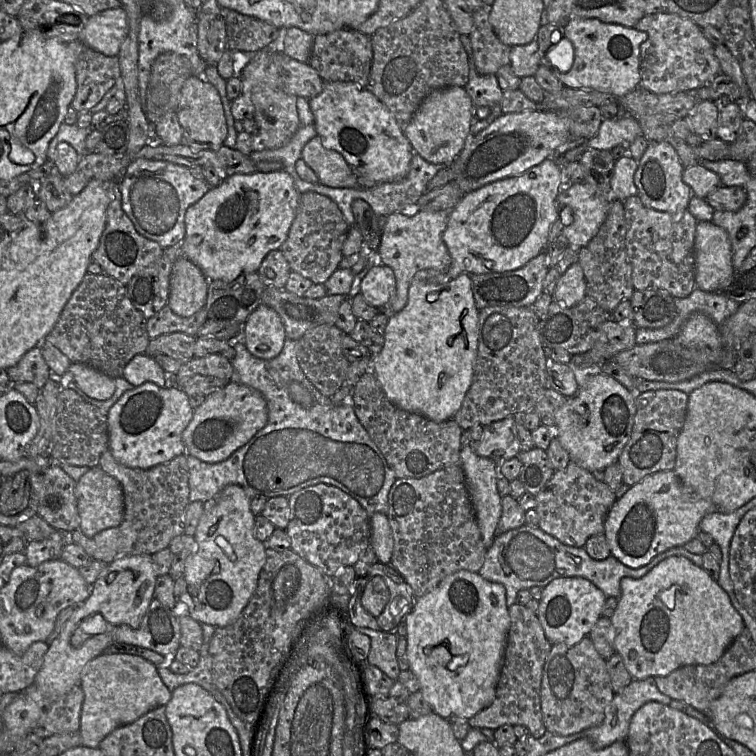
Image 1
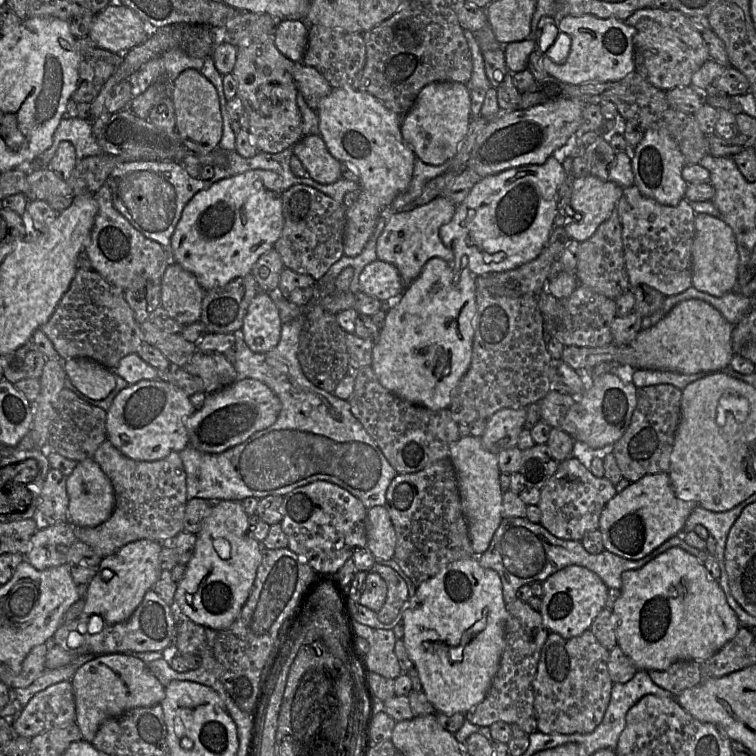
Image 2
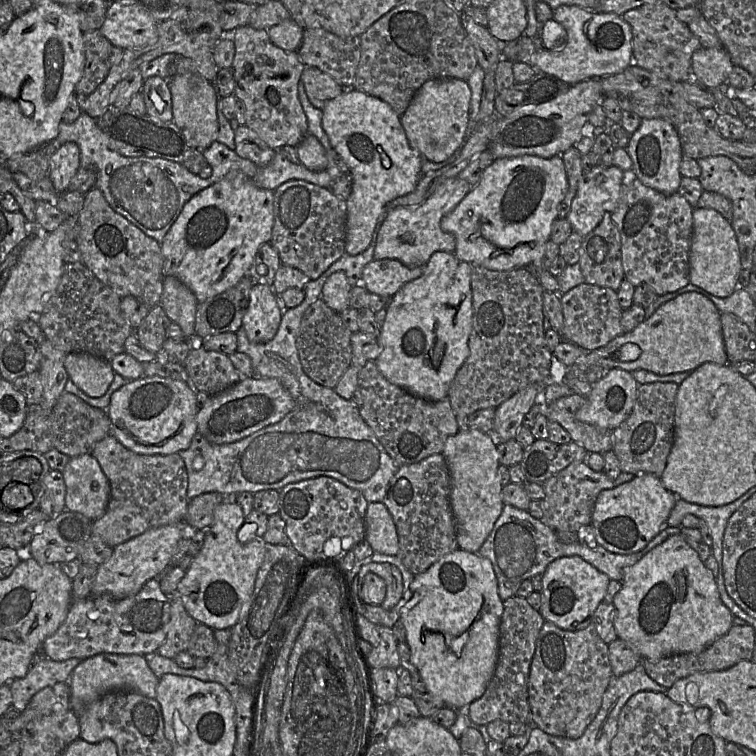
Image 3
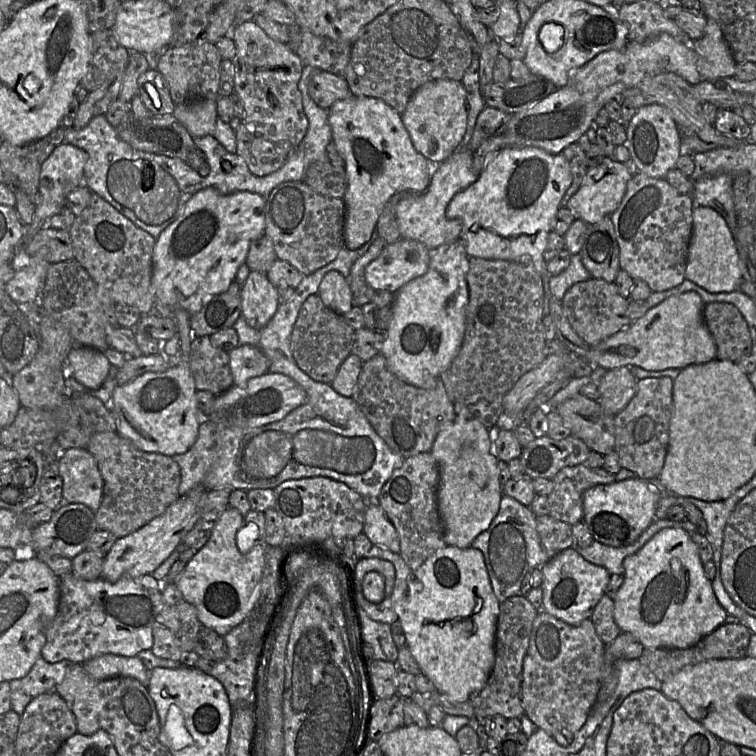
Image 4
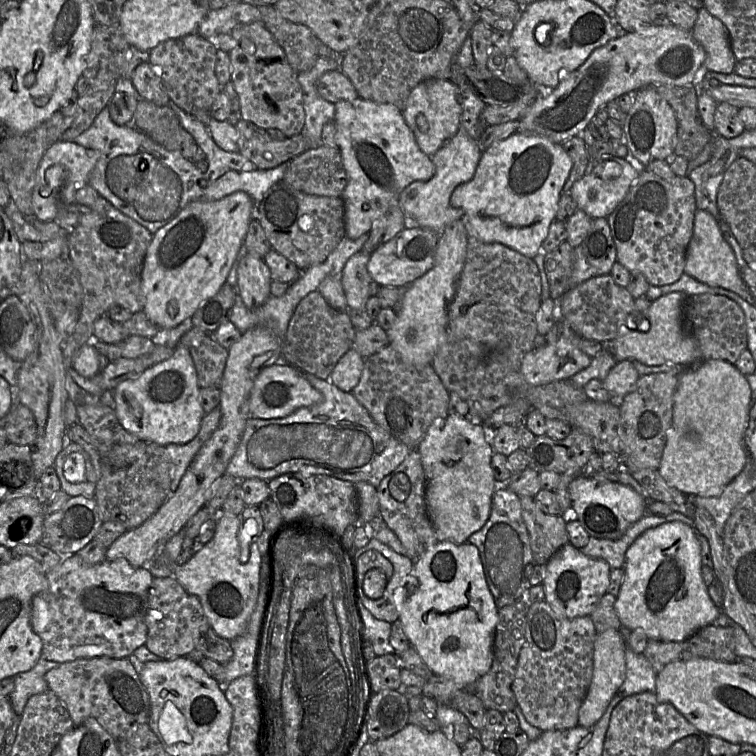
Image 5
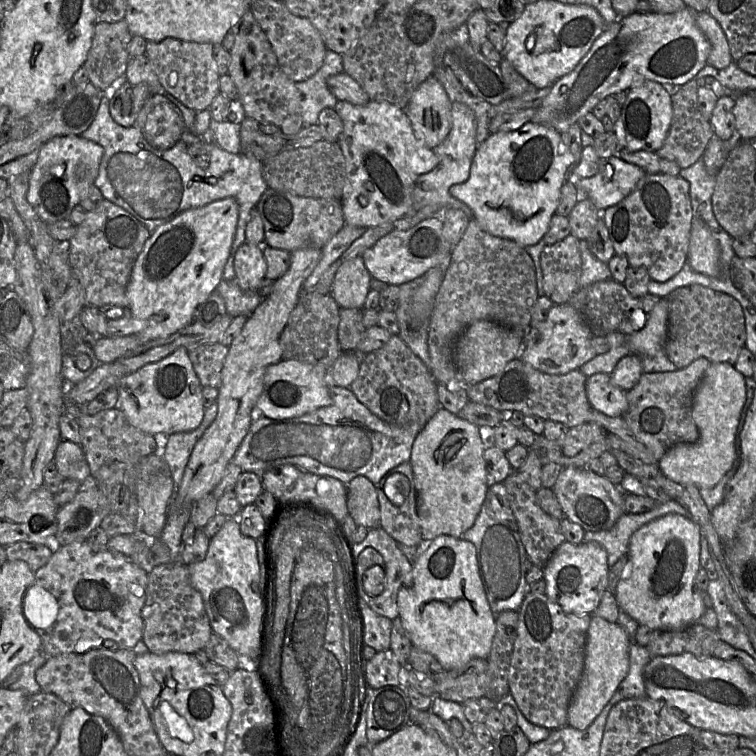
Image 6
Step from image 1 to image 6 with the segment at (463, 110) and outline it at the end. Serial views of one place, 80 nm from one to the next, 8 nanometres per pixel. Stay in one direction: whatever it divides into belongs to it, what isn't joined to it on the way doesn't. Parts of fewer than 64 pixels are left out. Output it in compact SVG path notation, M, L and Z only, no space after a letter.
M430 77L415 89L405 112L417 136L434 149L451 130L451 108L452 102L442 84Z

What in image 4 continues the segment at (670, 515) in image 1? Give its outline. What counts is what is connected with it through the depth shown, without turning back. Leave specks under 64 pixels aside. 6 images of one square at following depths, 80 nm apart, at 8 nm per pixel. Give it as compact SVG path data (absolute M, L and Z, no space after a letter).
M639 477L626 479L611 484L596 485L588 489L583 495L583 522L590 529L594 540L613 547L625 547L633 544L640 535L656 519L656 510L662 494L672 494L669 491L663 491L661 484L657 480L644 480Z

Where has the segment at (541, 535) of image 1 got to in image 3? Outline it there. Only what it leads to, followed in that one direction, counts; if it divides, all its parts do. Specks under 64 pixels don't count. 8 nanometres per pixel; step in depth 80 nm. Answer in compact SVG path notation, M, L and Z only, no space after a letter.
M504 504L499 518L478 554L491 562L497 578L499 597L505 601L516 595L524 580L531 579L535 575L542 576L551 562L567 556L579 556L606 574L610 580L622 582L623 568L636 564L643 557L643 550L625 555L610 552L599 544L589 548L578 541L565 543L558 538L553 529L532 517L528 511Z

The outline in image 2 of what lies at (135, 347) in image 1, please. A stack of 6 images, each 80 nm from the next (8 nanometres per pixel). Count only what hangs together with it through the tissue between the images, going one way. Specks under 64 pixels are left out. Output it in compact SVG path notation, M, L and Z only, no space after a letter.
M77 268L75 276L65 294L59 301L49 320L40 329L52 342L63 360L85 358L96 361L114 370L119 361L128 354L136 353L144 342L141 325L134 317L134 312L125 300L124 291L105 280L93 269Z

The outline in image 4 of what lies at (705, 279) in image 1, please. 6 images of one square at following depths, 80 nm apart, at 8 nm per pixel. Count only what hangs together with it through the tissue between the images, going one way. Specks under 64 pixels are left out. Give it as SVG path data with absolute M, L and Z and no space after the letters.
M695 206L685 277L711 293L739 290L741 270L737 243L723 217L710 207Z

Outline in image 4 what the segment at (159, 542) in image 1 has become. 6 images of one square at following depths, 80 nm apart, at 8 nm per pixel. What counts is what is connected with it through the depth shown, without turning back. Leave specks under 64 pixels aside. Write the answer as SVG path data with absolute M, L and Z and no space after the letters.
M117 432L94 433L86 449L97 461L104 481L101 504L95 512L97 529L107 530L117 538L127 536L163 514L180 497L181 472L179 465L172 457L140 450Z

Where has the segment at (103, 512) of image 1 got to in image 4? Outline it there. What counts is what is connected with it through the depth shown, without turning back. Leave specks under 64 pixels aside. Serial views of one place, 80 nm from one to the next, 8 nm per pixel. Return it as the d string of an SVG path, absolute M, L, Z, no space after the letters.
M86 448L60 451L58 472L63 482L63 503L83 504L96 512L104 481L94 456Z

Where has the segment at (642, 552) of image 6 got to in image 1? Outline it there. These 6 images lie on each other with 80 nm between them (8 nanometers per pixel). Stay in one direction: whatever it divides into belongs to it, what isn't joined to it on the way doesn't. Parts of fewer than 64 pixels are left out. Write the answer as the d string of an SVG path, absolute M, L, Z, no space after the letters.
M670 556L643 577L623 577L613 616L614 648L632 678L666 676L688 665L718 661L745 629L727 592L703 568L684 556Z

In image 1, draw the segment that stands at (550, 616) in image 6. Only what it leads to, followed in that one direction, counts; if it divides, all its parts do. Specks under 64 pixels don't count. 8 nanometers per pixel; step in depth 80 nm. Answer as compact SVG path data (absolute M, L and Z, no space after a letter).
M589 636L574 646L552 644L544 664L540 692L543 722L548 732L568 736L599 725L614 694L607 660L596 651Z

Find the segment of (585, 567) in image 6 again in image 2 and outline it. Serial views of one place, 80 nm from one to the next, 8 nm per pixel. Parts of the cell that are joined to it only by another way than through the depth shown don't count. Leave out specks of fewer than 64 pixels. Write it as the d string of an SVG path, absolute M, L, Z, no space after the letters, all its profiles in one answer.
M567 566L549 576L542 584L543 595L538 612L545 628L565 639L579 636L590 629L594 619L606 607L609 588L597 574L583 566Z

